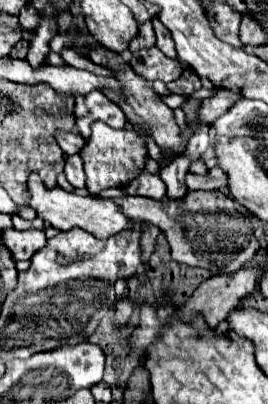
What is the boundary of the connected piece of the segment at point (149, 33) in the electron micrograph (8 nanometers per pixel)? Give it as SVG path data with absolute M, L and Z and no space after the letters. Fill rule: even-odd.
M146 21L144 25L140 25L138 35L130 41L130 51L136 51L136 49L146 49L146 47L152 47L154 43L156 43L156 37L154 37L152 23L150 23L150 21Z

